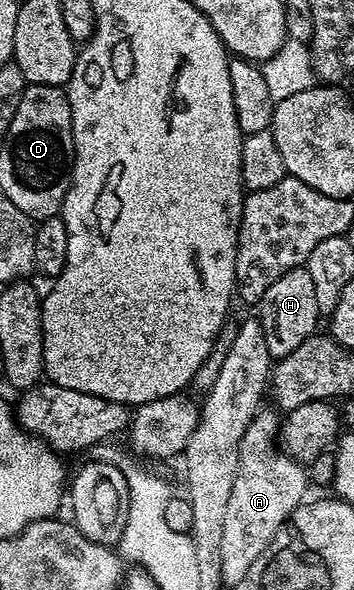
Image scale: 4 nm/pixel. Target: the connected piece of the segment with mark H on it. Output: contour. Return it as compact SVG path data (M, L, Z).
M306 266L294 267L292 271L286 271L269 289L265 289L265 297L257 304L257 318L264 330L265 342L272 360L283 359L301 341L305 341L310 335L316 334L315 327L321 322L321 316L317 309L317 296L313 290L313 277L309 277Z

